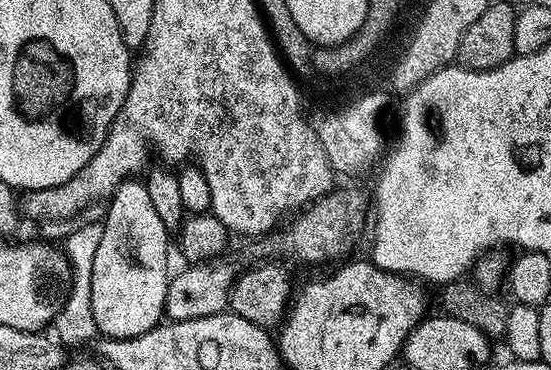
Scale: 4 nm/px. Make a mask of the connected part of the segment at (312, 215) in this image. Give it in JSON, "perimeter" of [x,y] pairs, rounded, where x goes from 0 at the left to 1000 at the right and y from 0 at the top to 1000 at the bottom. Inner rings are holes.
{"perimeter":[[[644,511],[603,516],[590,532],[581,532],[563,559],[552,562],[534,589],[528,619],[515,630],[494,624],[450,649],[443,684],[426,684],[419,697],[399,689],[379,705],[341,714],[325,741],[312,746],[303,762],[299,830],[301,865],[334,868],[336,862],[365,862],[372,851],[394,851],[414,832],[419,808],[419,768],[443,724],[457,711],[492,700],[497,684],[515,684],[517,692],[535,692],[543,705],[559,705],[572,716],[592,695],[623,695],[644,662],[652,627],[659,619],[659,595],[666,586],[666,554],[659,532]]]}

